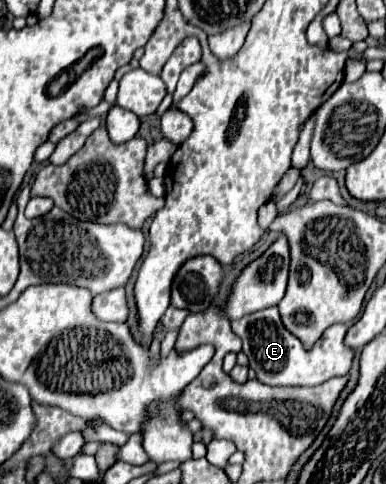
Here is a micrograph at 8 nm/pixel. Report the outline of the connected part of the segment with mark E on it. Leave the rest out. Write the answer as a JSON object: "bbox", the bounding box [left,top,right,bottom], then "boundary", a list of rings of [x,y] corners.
{"bbox":[232,306,354,386],"boundary":[[[276,306],[248,314],[240,320],[232,322],[232,330],[242,338],[244,342],[244,352],[250,360],[250,368],[256,372],[256,378],[262,384],[270,384],[270,386],[316,386],[322,384],[334,376],[346,376],[350,366],[352,366],[352,358],[354,358],[354,350],[344,346],[344,324],[336,324],[330,326],[328,330],[324,330],[324,334],[320,336],[320,340],[306,350],[304,344],[286,330],[286,326],[280,322],[280,312]]]}

